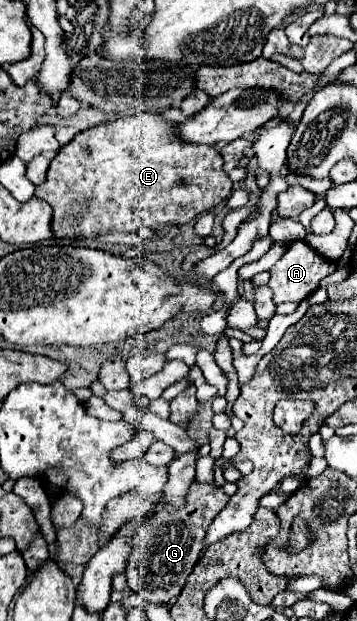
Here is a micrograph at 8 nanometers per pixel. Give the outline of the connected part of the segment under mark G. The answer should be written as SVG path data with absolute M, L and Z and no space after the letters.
M192 483L186 507L182 511L170 511L170 507L164 507L154 515L154 519L148 519L148 523L140 523L140 539L138 535L134 537L134 551L126 569L130 589L144 597L148 603L168 605L172 597L180 595L182 585L186 583L192 567L202 553L202 539L206 527L214 521L218 511L226 507L228 499L230 497L216 485Z

